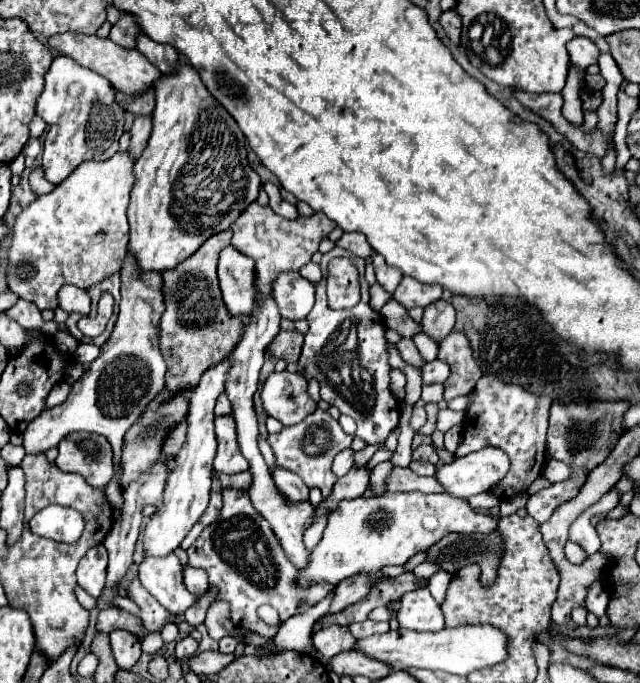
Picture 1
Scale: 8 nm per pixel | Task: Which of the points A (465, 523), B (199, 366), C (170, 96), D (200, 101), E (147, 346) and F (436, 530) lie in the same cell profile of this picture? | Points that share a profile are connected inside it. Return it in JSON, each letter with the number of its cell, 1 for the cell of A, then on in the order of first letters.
{"A":1,"B":2,"C":3,"D":3,"E":4,"F":1}

